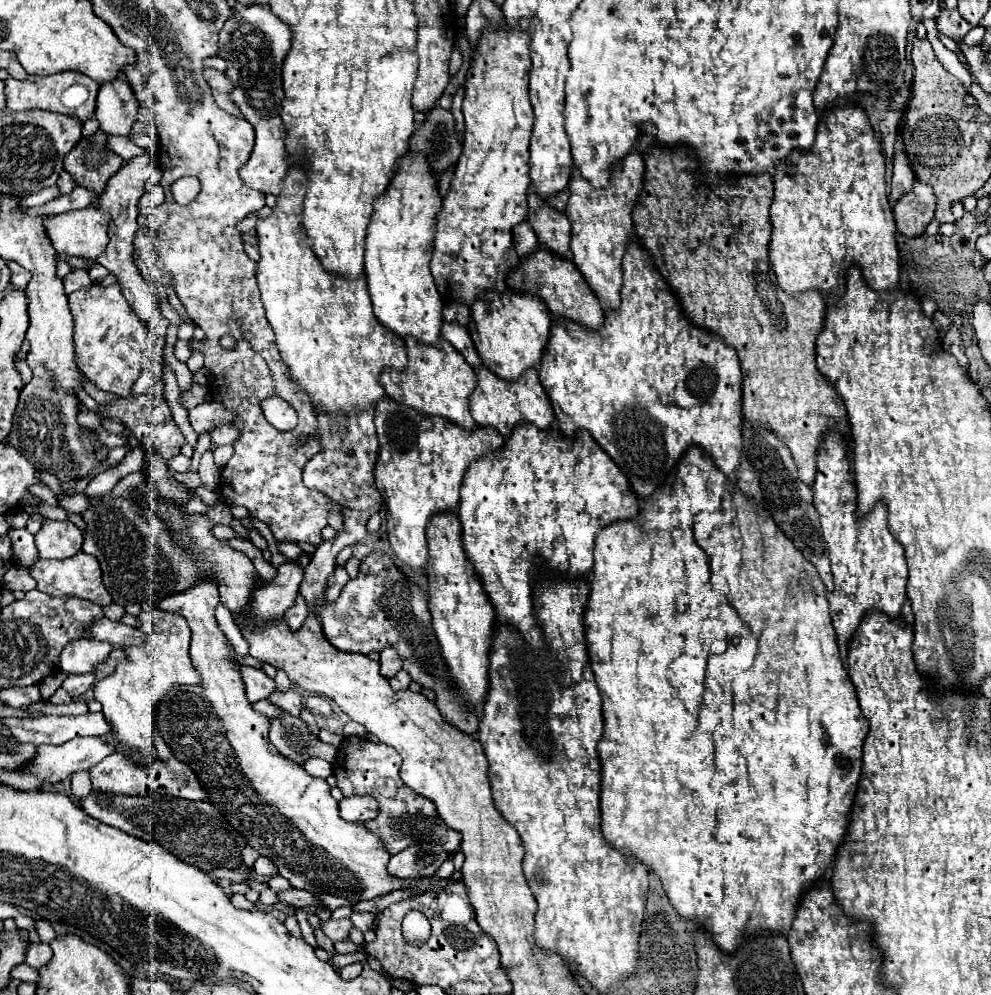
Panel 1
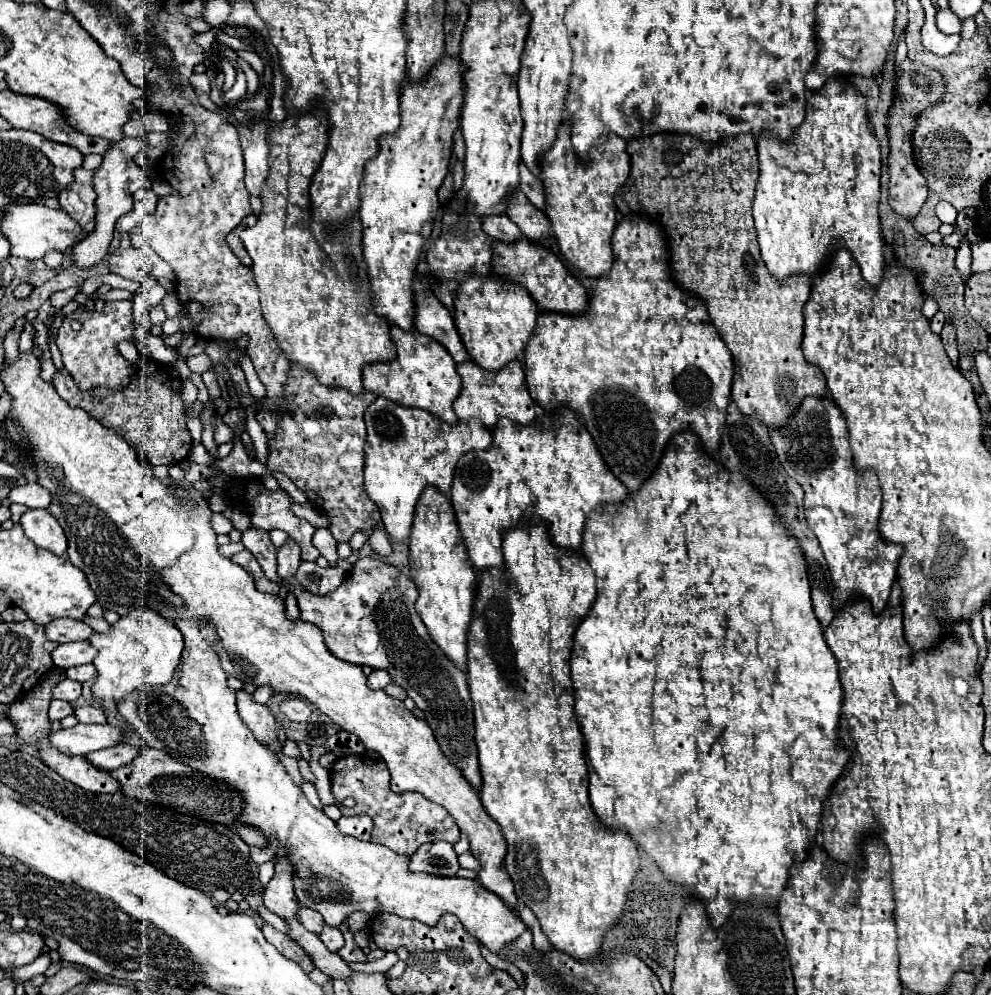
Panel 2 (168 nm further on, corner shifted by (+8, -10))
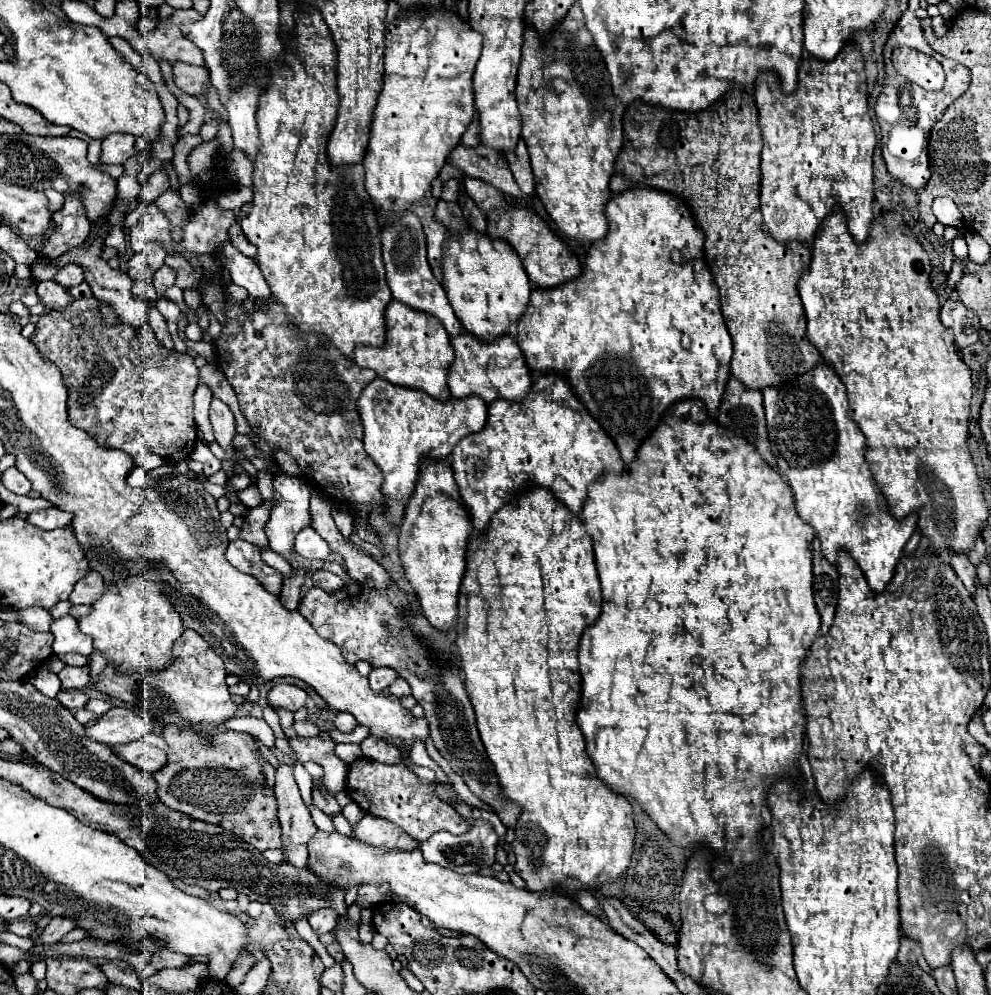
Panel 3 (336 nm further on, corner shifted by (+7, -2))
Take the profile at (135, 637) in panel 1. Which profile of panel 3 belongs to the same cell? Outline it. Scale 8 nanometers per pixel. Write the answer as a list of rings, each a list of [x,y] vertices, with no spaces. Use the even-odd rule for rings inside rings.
[[[24,608],[24,610],[18,610],[16,622],[28,626],[34,632],[48,632],[52,616],[42,608]]]

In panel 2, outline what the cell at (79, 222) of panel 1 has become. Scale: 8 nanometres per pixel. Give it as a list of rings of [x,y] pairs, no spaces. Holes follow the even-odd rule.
[[[29,204],[29,206],[7,206],[5,216],[1,222],[3,234],[11,242],[11,256],[27,258],[27,260],[41,260],[47,252],[67,252],[81,242],[83,228],[75,222],[65,210],[51,210],[43,204]]]

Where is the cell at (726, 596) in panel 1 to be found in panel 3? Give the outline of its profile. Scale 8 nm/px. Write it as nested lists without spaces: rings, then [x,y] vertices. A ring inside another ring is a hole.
[[[686,398],[680,400],[676,404],[672,404],[664,416],[660,418],[656,430],[650,434],[650,438],[638,448],[636,458],[624,466],[624,470],[620,474],[602,474],[600,478],[596,478],[590,486],[588,486],[588,498],[582,506],[582,514],[580,514],[586,530],[590,532],[592,540],[594,540],[594,556],[596,556],[596,570],[598,570],[598,578],[602,584],[602,614],[598,618],[598,622],[594,626],[590,626],[582,640],[580,640],[580,674],[582,674],[582,704],[580,704],[580,712],[578,712],[578,726],[586,738],[586,742],[590,744],[590,758],[596,766],[598,778],[602,778],[602,782],[606,782],[614,792],[626,794],[634,800],[638,800],[642,804],[642,808],[650,814],[650,818],[662,828],[662,832],[666,832],[666,836],[678,844],[710,844],[710,848],[716,852],[716,862],[712,864],[712,874],[714,878],[724,878],[734,874],[742,864],[758,860],[760,856],[760,838],[758,832],[764,826],[762,820],[762,806],[766,804],[766,780],[774,778],[776,774],[780,776],[792,776],[796,778],[796,766],[800,764],[800,756],[802,756],[802,748],[804,748],[804,706],[802,706],[802,696],[800,696],[800,664],[806,658],[808,650],[810,650],[810,642],[814,642],[814,638],[818,636],[820,630],[820,618],[814,606],[814,596],[812,596],[812,550],[810,550],[810,540],[814,538],[814,530],[812,526],[808,526],[796,512],[794,508],[794,494],[790,490],[790,484],[784,480],[784,476],[772,468],[754,448],[754,444],[750,444],[744,436],[738,436],[736,432],[722,428],[708,412],[702,400],[698,398]]]

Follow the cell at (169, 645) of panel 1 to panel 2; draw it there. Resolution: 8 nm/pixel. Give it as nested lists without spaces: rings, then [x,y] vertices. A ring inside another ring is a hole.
[[[137,608],[123,616],[107,634],[93,634],[89,642],[97,648],[97,656],[93,660],[97,680],[91,692],[101,700],[113,702],[127,698],[145,684],[169,684],[183,652],[183,636],[175,624],[145,608]]]

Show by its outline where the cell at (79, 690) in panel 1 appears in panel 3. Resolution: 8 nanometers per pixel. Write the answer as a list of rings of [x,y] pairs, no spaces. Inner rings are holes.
[[[64,666],[58,672],[64,690],[80,690],[90,684],[90,666]]]

